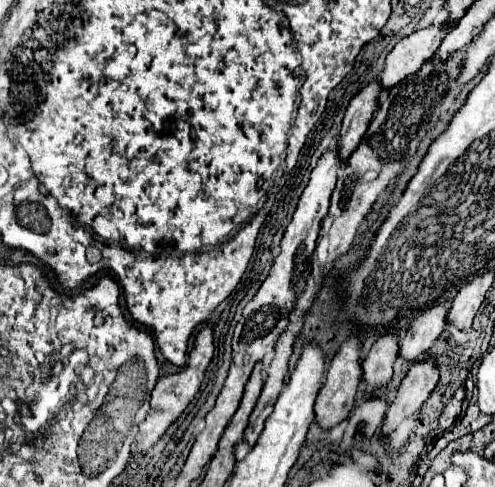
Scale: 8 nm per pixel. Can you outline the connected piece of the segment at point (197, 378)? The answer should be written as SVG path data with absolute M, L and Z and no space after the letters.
M206 326L202 328L198 334L196 334L196 340L194 340L194 350L188 354L188 364L186 368L182 368L180 372L176 374L168 374L168 376L162 376L158 378L154 390L152 390L152 400L150 400L150 406L152 410L148 412L146 420L140 424L140 432L138 432L138 438L132 446L132 454L140 454L144 450L148 450L164 432L166 428L184 412L184 408L190 404L190 400L194 398L194 394L198 392L200 384L202 384L202 378L204 378L204 372L206 372L206 366L210 364L212 360L212 354L214 354L214 328L212 326Z

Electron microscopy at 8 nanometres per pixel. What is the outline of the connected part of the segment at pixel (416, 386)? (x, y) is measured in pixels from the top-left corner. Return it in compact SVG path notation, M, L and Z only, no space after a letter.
M432 358L414 364L408 370L406 378L402 380L396 398L386 412L386 418L382 422L382 434L390 436L402 420L420 410L422 404L428 400L430 392L434 390L436 382L438 382L438 370Z

